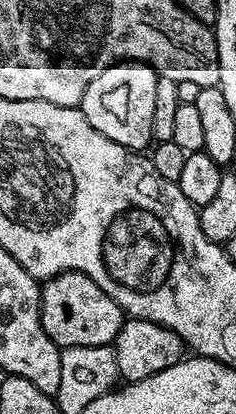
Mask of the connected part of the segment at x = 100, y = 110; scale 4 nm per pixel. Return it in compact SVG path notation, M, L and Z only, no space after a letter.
M119 62L105 68L105 72L85 88L81 103L85 120L93 124L101 136L109 136L109 140L130 150L146 151L153 142L153 108L158 79L155 69L143 62Z

